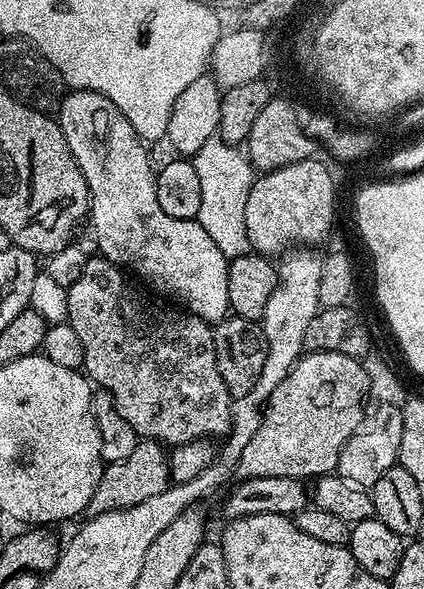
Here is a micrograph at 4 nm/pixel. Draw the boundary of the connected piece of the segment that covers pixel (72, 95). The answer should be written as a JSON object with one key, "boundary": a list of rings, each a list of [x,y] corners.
{"boundary":[[[69,90],[61,100],[55,119],[61,125],[67,146],[79,170],[83,170],[83,178],[89,187],[87,216],[90,221],[93,219],[93,232],[97,235],[96,251],[118,268],[128,270],[134,277],[142,276],[151,287],[169,292],[173,299],[170,301],[180,302],[184,311],[203,318],[210,326],[226,319],[231,312],[227,294],[229,260],[215,246],[214,239],[203,230],[198,219],[184,220],[163,214],[163,206],[159,206],[157,197],[155,164],[149,161],[149,152],[145,149],[148,147],[137,135],[131,122],[127,122],[123,110],[119,110],[111,98],[98,92]]]}

